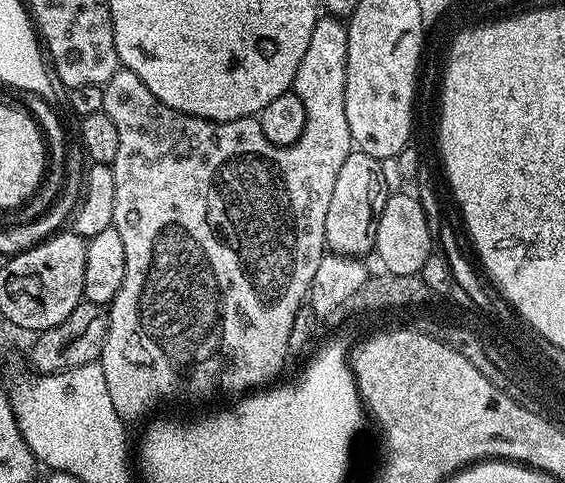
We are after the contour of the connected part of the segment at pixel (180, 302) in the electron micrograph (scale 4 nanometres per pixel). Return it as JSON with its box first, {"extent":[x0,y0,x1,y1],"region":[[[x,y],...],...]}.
{"extent":[98,15,354,422],"region":[[[321,15],[317,19],[314,26],[314,34],[310,35],[310,46],[306,46],[306,54],[302,58],[302,62],[298,66],[298,74],[294,78],[292,88],[298,98],[302,98],[302,106],[306,106],[306,126],[302,130],[302,138],[298,138],[298,142],[294,142],[290,146],[274,146],[270,142],[266,142],[266,134],[262,134],[262,126],[259,119],[255,116],[247,116],[246,118],[238,118],[237,120],[207,120],[206,118],[198,118],[197,116],[188,116],[184,112],[174,110],[170,106],[166,106],[158,98],[154,98],[154,94],[150,94],[150,90],[146,90],[146,82],[142,82],[142,78],[138,78],[138,74],[134,74],[128,68],[123,66],[117,68],[116,73],[102,85],[104,90],[104,111],[110,118],[110,122],[114,122],[118,126],[118,155],[115,156],[111,170],[114,174],[114,218],[112,219],[112,227],[118,230],[119,236],[122,238],[122,247],[126,249],[126,278],[122,278],[122,290],[118,290],[118,294],[112,299],[108,308],[108,333],[106,334],[106,342],[104,349],[98,361],[98,367],[104,375],[104,385],[106,390],[110,390],[110,402],[114,402],[114,410],[119,414],[121,420],[131,422],[131,420],[140,420],[147,412],[155,410],[159,404],[172,404],[175,400],[212,400],[221,392],[224,396],[232,396],[235,392],[239,394],[248,394],[253,390],[263,389],[265,386],[271,385],[272,380],[284,368],[284,363],[290,360],[288,353],[288,343],[290,342],[291,327],[294,325],[295,316],[301,307],[306,304],[309,299],[312,283],[314,282],[314,274],[318,274],[318,262],[322,262],[322,258],[326,255],[326,213],[330,210],[330,197],[334,194],[334,182],[338,182],[338,170],[342,170],[342,162],[346,162],[346,158],[354,151],[352,143],[352,135],[350,134],[350,122],[346,122],[346,46],[348,45],[348,29],[343,19]]]}

